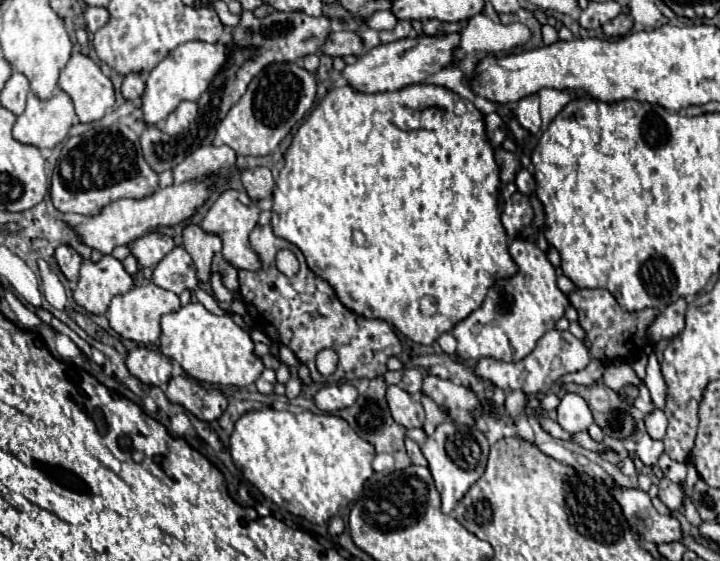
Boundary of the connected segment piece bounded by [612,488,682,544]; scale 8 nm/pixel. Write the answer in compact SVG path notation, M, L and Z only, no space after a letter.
M618 488L618 490L612 490L612 494L620 502L630 528L634 526L640 538L656 544L682 540L680 522L674 516L658 514L646 492L636 488L630 488L630 490Z

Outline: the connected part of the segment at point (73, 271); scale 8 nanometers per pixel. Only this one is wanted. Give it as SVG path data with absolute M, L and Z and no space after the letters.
M60 246L54 252L54 258L56 258L62 274L66 276L66 280L76 282L78 280L78 270L80 270L80 264L82 264L82 258L72 248L68 248L68 246Z

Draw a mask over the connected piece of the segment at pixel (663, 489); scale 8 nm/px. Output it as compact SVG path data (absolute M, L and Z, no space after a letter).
M662 478L658 484L658 498L670 508L670 510L678 510L682 506L682 488L674 482L670 482L668 478Z

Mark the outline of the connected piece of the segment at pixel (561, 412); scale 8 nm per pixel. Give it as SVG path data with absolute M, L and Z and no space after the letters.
M566 394L562 400L560 400L560 406L558 406L558 424L574 434L574 432L580 432L580 430L586 430L590 424L594 422L592 418L592 412L588 410L588 404L584 402L584 398L580 398L578 394Z

